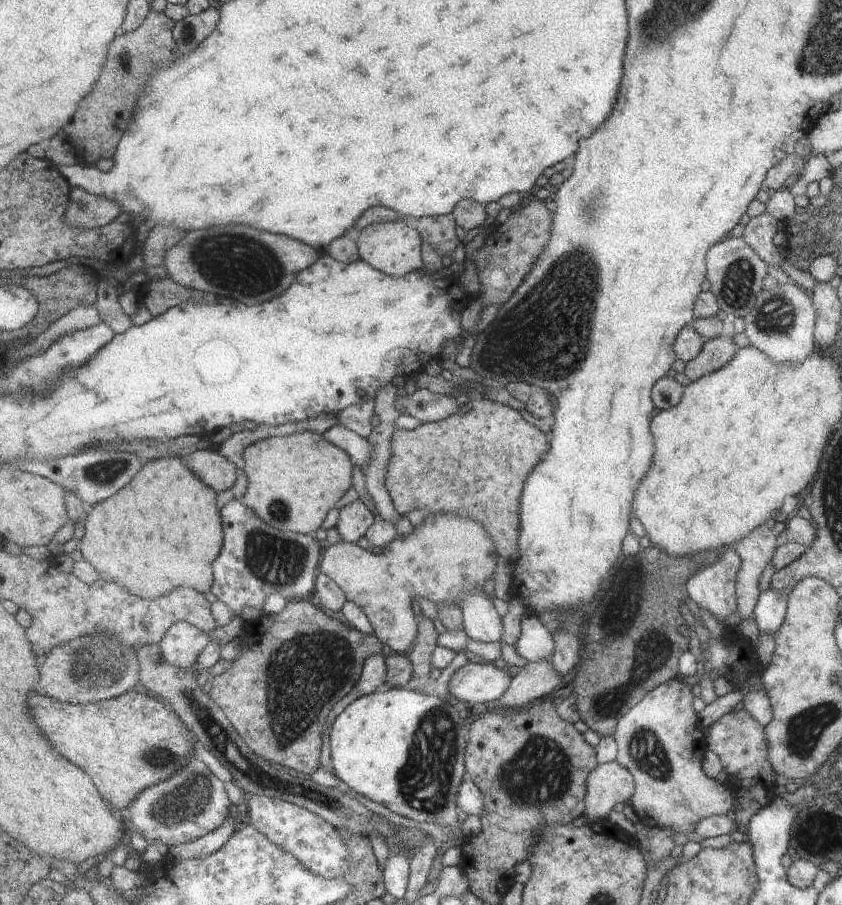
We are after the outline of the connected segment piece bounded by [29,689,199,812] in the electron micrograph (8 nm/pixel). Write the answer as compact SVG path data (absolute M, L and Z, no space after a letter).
M136 689L99 704L79 704L79 706L33 692L33 696L29 696L29 702L39 728L45 732L45 736L49 736L49 740L53 740L57 752L69 756L69 760L73 760L73 764L77 764L79 768L85 768L85 772L93 776L97 788L101 788L104 799L122 812L141 796L141 792L169 780L171 776L177 776L181 768L185 768L193 758L198 758L193 754L195 743L199 743L193 732L175 711L165 708L152 693L144 690Z

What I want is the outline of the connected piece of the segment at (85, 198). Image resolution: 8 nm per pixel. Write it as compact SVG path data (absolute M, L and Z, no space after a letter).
M81 187L70 190L69 208L65 212L65 222L82 229L98 229L115 221L121 214L121 206L105 196L89 194Z

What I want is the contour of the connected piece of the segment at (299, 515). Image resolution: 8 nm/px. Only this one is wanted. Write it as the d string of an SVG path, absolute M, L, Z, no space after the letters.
M321 431L299 432L293 436L267 438L248 446L243 453L245 459L244 475L248 480L245 495L241 498L247 508L251 508L259 520L267 526L273 526L281 532L313 535L322 527L328 514L337 506L337 502L353 486L352 458L345 449L331 444Z

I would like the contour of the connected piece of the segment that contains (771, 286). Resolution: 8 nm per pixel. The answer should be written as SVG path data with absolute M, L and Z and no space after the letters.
M767 279L761 292L753 298L749 312L743 317L745 334L749 345L760 349L769 360L785 364L799 364L815 349L813 330L815 311L810 295L797 285L777 283Z

